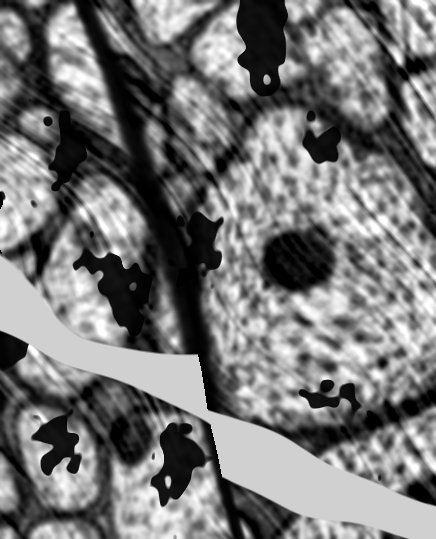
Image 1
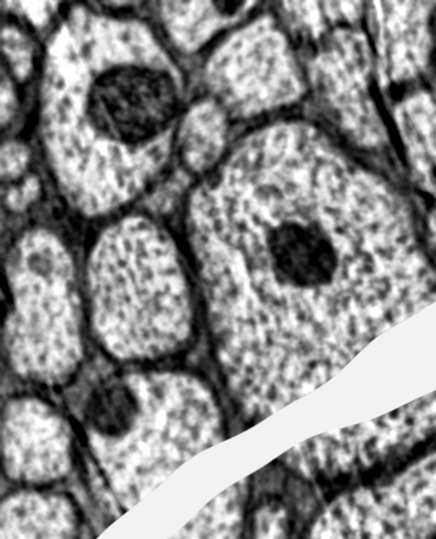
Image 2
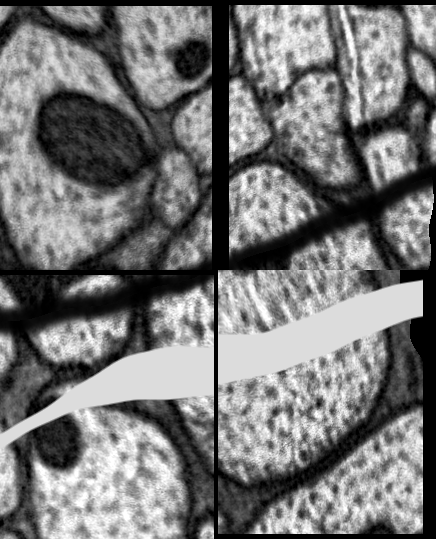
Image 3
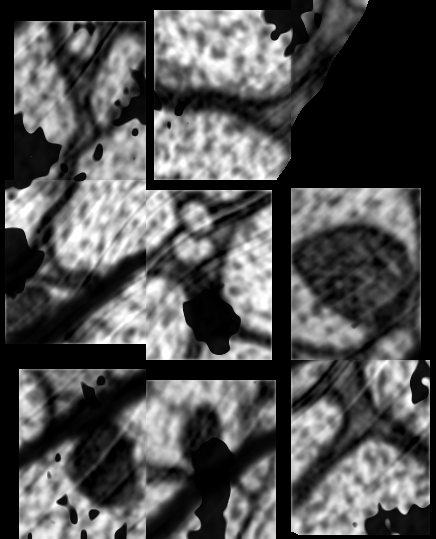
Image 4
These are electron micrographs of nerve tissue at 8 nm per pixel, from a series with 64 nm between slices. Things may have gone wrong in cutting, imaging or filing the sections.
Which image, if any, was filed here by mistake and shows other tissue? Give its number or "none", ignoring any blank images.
none

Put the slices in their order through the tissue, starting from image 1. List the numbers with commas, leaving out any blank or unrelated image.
1, 3, 2, 4

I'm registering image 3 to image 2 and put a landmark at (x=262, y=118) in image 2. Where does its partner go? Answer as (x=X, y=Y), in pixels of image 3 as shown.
(x=235, y=167)

